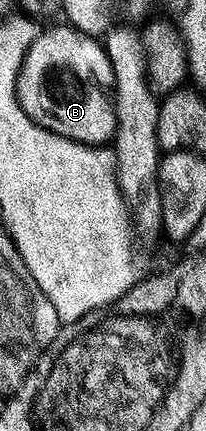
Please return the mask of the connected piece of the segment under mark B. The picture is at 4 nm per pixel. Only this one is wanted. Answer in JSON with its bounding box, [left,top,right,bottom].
[17,24,116,146]

